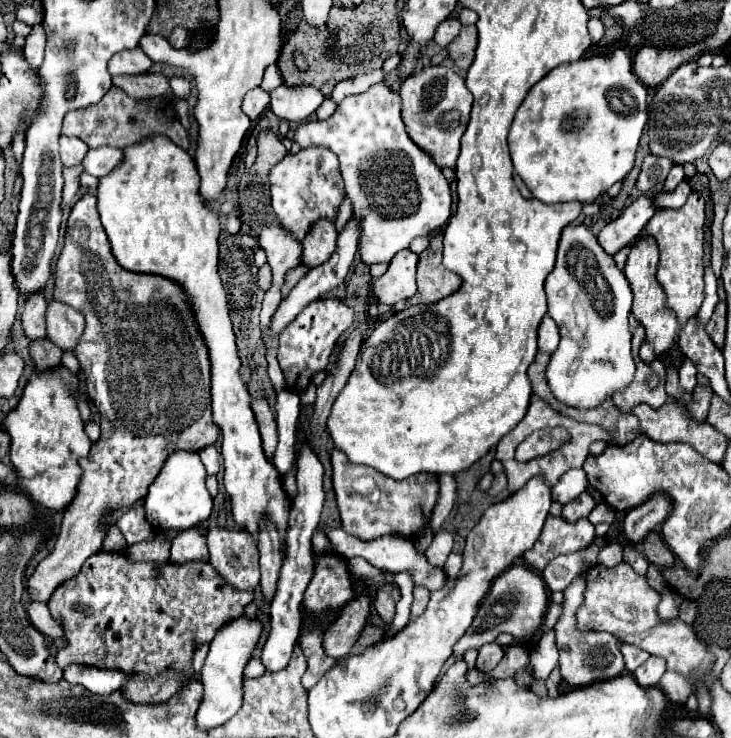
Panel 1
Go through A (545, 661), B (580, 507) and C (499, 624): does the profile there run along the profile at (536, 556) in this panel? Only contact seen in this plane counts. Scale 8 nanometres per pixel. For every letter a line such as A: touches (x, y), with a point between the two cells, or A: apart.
A: apart
B: touches (572, 521)
C: touches (530, 566)

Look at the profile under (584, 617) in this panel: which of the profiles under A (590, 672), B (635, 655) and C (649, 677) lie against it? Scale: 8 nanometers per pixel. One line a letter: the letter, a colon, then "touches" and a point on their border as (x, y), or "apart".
A: touches (581, 605)
B: touches (637, 647)
C: touches (661, 657)

